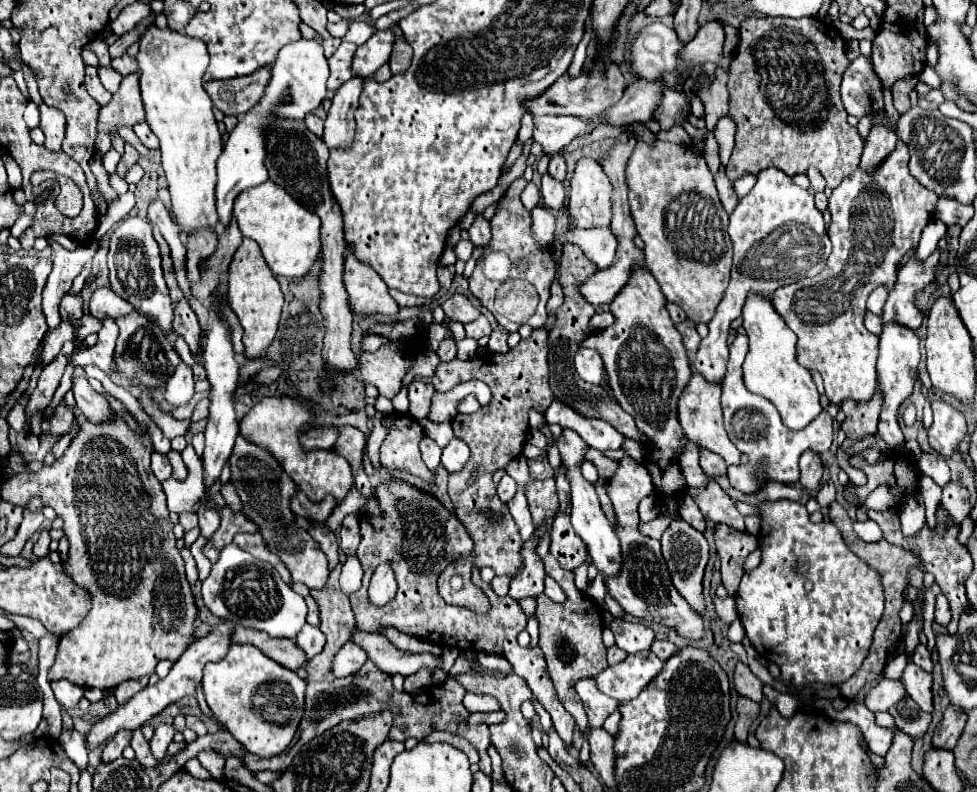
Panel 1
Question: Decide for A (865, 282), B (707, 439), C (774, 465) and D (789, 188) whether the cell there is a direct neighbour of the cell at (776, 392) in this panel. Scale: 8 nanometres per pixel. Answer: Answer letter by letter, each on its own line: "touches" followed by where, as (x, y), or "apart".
A: touches (791, 331)
B: apart
C: touches (768, 399)
D: touches (746, 297)

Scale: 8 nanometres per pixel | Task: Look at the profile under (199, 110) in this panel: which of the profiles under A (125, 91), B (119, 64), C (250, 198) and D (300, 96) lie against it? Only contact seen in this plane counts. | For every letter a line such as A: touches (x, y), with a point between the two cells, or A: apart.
A: touches (141, 97)
B: touches (137, 65)
C: apart
D: touches (216, 183)

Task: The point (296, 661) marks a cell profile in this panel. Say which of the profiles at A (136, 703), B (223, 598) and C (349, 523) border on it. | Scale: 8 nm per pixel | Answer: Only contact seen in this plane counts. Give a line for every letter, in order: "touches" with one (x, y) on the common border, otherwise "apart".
A: touches (230, 633)
B: touches (264, 631)
C: apart

